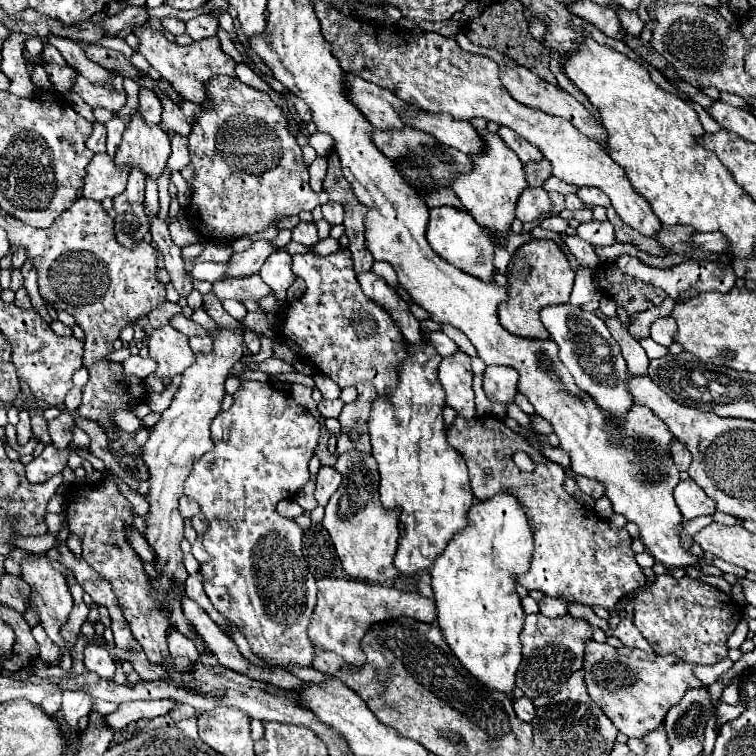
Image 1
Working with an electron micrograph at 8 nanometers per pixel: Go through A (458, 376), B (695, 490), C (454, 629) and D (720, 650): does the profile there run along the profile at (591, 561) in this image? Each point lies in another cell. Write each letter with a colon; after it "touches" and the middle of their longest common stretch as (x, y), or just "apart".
A: touches (465, 417)
B: apart
C: touches (527, 520)
D: touches (640, 588)

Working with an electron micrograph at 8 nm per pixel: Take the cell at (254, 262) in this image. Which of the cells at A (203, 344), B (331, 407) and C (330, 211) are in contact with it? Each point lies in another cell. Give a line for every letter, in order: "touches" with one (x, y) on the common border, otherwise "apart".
A: apart
B: apart
C: apart

